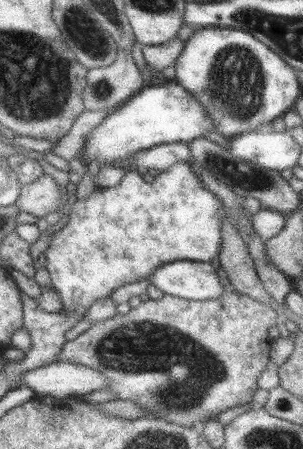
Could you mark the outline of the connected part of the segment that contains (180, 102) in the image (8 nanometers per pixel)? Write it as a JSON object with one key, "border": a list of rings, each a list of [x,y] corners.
{"border":[[[176,81],[161,86],[146,84],[114,112],[107,113],[101,124],[90,131],[79,159],[84,164],[92,160],[115,164],[137,150],[157,144],[188,142],[202,137],[208,130],[214,131],[215,126],[205,108]]]}

